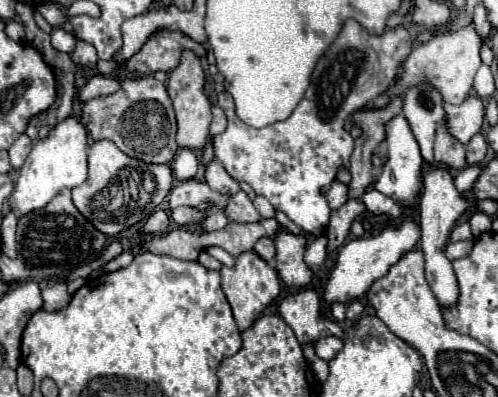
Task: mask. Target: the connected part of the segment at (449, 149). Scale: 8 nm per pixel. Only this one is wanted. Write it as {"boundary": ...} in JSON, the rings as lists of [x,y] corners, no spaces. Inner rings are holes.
{"boundary":[[[441,123],[435,137],[435,163],[447,165],[451,169],[463,169],[465,163],[465,145],[459,143],[449,131],[447,123]]]}

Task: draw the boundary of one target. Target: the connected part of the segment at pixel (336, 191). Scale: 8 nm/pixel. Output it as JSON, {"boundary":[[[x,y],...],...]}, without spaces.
{"boundary":[[[337,179],[331,183],[331,187],[327,189],[327,203],[331,209],[339,209],[343,203],[347,203],[347,187],[349,185],[345,185]]]}

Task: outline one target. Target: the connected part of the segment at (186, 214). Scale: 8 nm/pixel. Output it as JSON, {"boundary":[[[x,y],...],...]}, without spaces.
{"boundary":[[[177,207],[177,209],[171,211],[169,217],[171,217],[171,221],[175,221],[177,225],[187,227],[187,225],[195,225],[195,223],[203,221],[205,213],[199,211],[197,207]]]}

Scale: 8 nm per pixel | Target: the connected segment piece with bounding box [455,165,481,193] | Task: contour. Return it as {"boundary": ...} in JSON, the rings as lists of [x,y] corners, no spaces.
{"boundary":[[[475,165],[475,167],[465,167],[463,171],[459,171],[459,181],[455,179],[455,183],[459,183],[457,187],[461,189],[461,193],[463,191],[467,191],[471,185],[473,185],[473,181],[477,179],[477,175],[481,173],[481,165]]]}

